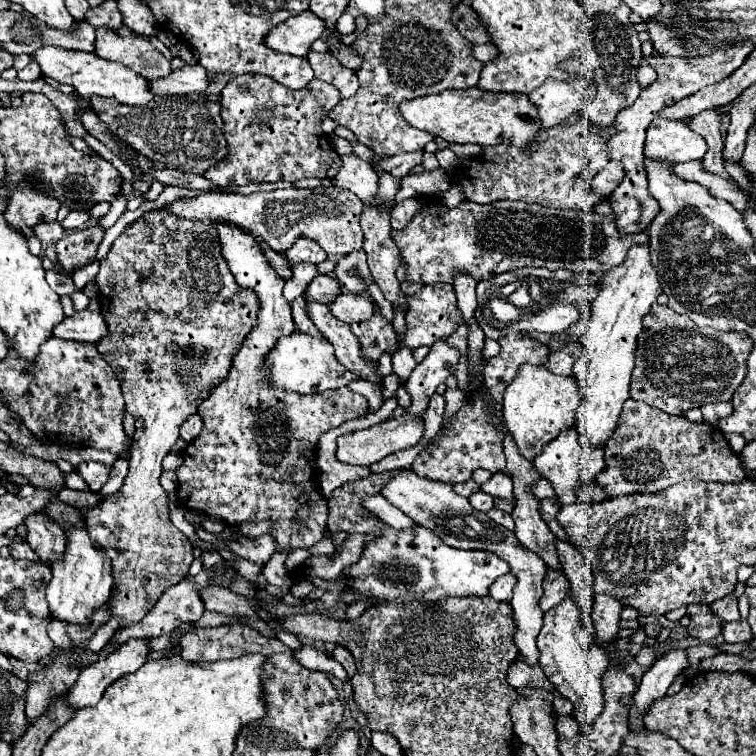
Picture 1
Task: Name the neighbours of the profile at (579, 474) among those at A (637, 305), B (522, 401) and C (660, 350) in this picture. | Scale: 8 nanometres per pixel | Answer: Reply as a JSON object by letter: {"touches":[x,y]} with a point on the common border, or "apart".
{"A":{"touches":[581,443]},"B":{"touches":[553,439]},"C":"apart"}

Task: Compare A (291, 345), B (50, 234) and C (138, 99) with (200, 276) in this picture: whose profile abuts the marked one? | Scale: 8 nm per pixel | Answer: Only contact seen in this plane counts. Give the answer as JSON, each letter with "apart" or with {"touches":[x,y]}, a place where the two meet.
{"A":"apart","B":"apart","C":"apart"}

